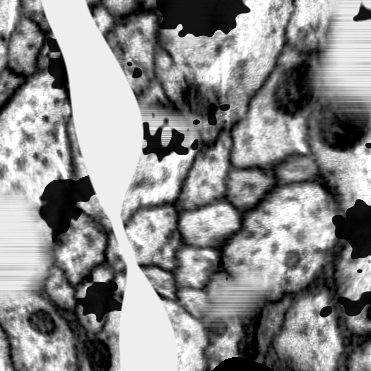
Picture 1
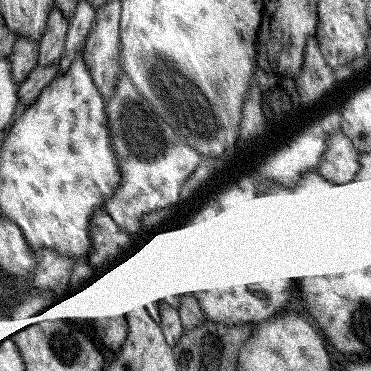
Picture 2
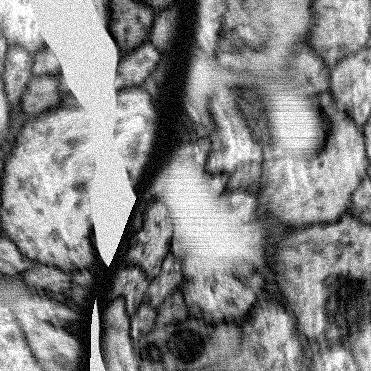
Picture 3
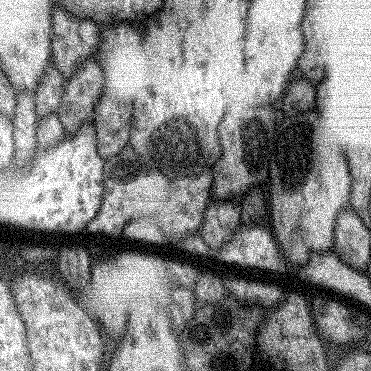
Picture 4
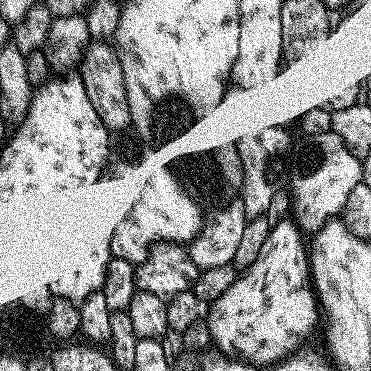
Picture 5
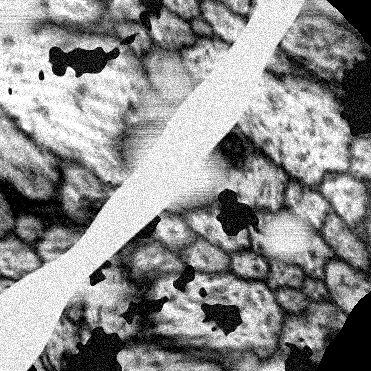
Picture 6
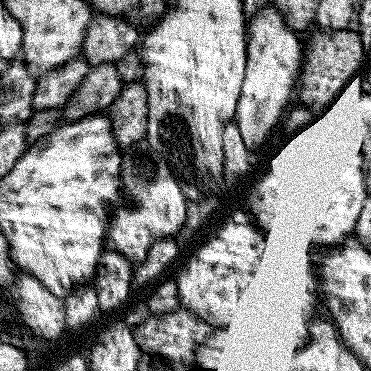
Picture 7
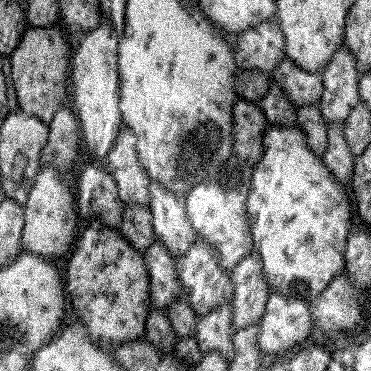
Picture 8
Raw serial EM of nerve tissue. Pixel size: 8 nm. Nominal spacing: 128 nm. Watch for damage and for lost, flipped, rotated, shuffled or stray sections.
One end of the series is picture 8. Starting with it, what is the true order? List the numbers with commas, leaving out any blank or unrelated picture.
8, 7, 6, 5, 4, 3, 2, 1

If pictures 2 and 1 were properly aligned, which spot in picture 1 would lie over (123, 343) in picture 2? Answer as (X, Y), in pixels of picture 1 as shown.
(100, 336)

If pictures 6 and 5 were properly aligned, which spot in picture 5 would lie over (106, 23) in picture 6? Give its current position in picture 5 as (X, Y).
(109, 8)

